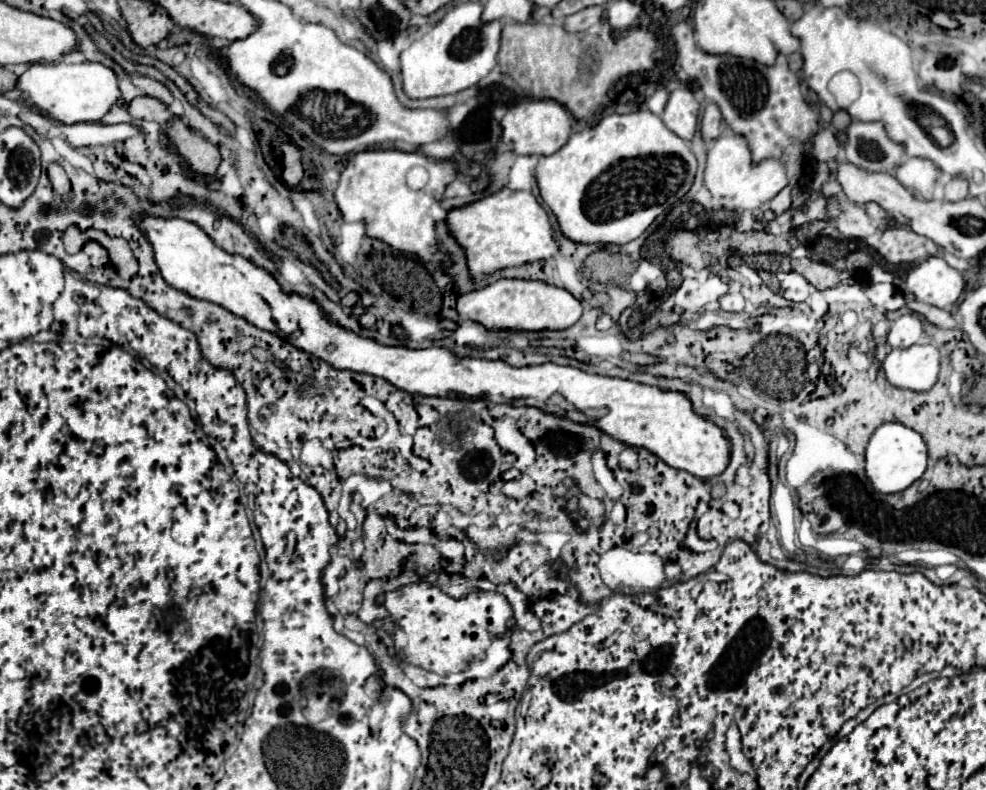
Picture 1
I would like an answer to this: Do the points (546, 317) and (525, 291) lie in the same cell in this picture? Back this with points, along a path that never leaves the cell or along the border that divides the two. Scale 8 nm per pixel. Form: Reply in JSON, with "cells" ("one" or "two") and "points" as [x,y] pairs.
{"cells":"one","points":[[532,305]]}

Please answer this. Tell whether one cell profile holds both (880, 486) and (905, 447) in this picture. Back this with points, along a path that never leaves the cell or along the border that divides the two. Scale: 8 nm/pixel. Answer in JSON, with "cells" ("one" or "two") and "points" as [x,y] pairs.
{"cells":"one","points":[[889,465]]}

